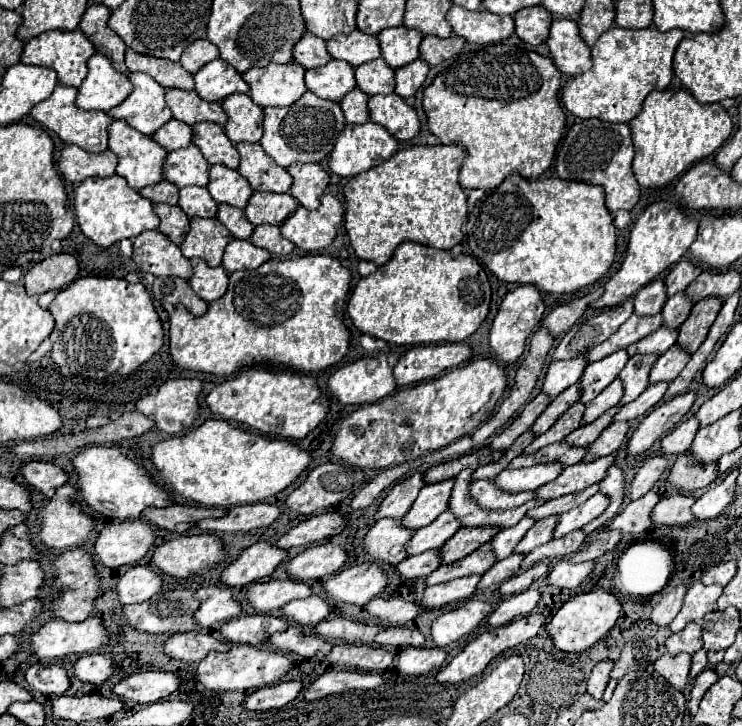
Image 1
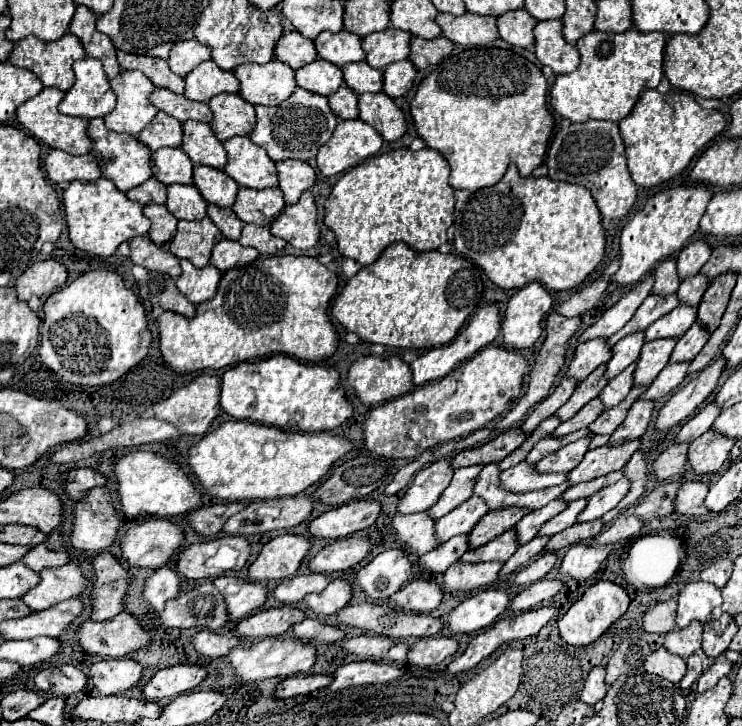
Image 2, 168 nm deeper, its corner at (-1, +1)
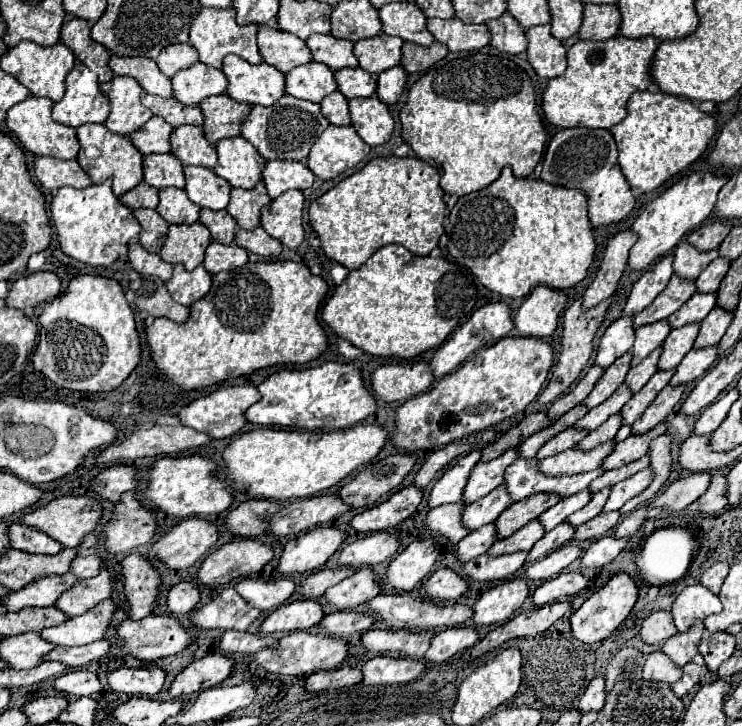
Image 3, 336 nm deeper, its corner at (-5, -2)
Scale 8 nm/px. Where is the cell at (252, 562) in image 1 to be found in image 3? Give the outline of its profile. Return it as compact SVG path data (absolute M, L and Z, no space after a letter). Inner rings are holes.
M320 526L312 532L306 532L304 536L294 538L284 546L278 572L292 576L318 570L330 560L330 556L340 548L346 538L346 532L328 526Z

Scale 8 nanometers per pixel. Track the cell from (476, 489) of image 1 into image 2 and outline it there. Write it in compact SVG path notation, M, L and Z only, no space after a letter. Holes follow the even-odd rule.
M526 461L500 473L500 485L504 487L504 491L512 491L512 493L540 491L540 489L560 485L564 481L566 481L566 473L558 473L558 475L556 473L554 475L536 473L534 465L528 465Z

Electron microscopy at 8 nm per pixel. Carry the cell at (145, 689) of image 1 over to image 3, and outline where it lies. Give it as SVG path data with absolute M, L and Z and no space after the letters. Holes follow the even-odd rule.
M208 654L192 664L188 664L172 682L170 696L180 698L186 694L196 694L208 688L218 686L224 678L230 676L234 668L234 660L224 654Z

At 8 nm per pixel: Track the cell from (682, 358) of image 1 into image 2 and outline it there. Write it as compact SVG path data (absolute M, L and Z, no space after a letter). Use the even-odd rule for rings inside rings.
M694 323L676 343L672 355L670 355L670 363L682 363L682 361L692 361L700 349L704 347L704 343L708 341L708 333L702 325Z

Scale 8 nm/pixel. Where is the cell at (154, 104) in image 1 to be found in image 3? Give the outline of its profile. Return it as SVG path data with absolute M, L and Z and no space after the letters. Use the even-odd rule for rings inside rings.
M116 76L110 82L100 84L100 92L110 100L110 114L104 122L110 132L130 136L152 118L152 112L140 104L142 88L136 80Z

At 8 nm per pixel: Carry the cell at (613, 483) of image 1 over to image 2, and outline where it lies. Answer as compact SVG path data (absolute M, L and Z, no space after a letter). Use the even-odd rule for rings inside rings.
M636 451L632 455L632 459L624 465L622 471L624 471L624 477L630 481L630 491L626 493L626 497L612 511L608 511L606 515L600 517L600 521L604 525L608 525L616 515L620 515L626 507L630 507L644 493L644 485L646 485L646 463L644 463L644 455L640 451Z

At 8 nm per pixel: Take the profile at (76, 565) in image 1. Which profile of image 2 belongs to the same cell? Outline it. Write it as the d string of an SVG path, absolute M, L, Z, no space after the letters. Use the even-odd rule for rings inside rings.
M108 551L98 553L92 559L92 571L96 575L92 587L92 621L104 621L118 615L124 607L124 593L128 587L128 573Z

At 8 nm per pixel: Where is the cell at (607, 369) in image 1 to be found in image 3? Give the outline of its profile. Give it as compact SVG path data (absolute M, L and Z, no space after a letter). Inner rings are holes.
M668 320L664 322L652 322L648 326L640 326L636 330L636 342L634 342L634 358L632 358L632 366L636 366L638 362L642 362L654 348L662 346L662 342L666 340L666 336L670 334L670 326Z

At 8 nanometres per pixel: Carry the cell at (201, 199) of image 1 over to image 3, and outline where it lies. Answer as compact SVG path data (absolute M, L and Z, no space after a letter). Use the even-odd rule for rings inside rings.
M164 188L158 192L160 202L156 206L156 212L164 216L168 224L192 224L198 220L200 206L190 202L184 190L180 188Z

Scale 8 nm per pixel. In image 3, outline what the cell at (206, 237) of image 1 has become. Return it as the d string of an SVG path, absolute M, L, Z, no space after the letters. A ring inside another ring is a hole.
M200 222L172 224L164 246L160 248L160 258L170 264L184 264L186 270L194 270L202 264L204 250L210 242L210 232Z

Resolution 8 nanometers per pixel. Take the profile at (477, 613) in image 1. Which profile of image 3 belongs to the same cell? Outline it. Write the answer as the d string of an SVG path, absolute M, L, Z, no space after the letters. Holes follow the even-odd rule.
M514 578L500 582L492 590L484 592L478 602L474 604L474 626L490 626L490 624L504 624L512 618L516 610L524 604L530 590L526 580Z

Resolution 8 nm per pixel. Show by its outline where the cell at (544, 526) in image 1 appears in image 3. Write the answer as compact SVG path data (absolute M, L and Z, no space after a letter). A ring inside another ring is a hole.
M604 488L604 490L596 492L596 494L594 494L594 498L592 498L592 500L582 508L582 510L574 512L566 522L574 524L574 526L580 526L580 524L584 524L584 522L592 520L594 516L598 516L598 514L602 512L602 508L604 508L606 500L608 500L608 494L610 494L610 488Z

